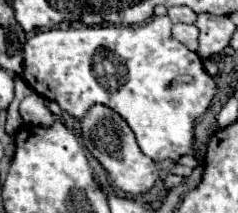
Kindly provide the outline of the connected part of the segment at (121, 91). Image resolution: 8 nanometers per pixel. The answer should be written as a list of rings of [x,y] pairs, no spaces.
[[[152,17],[138,27],[82,27],[82,29],[50,29],[32,35],[24,45],[24,71],[22,77],[44,99],[56,101],[66,113],[76,119],[86,115],[86,109],[94,103],[102,103],[120,113],[130,129],[136,133],[136,141],[144,155],[154,161],[176,159],[180,155],[192,155],[194,143],[194,119],[208,109],[216,83],[204,71],[198,53],[186,49],[172,37],[170,17]]]

